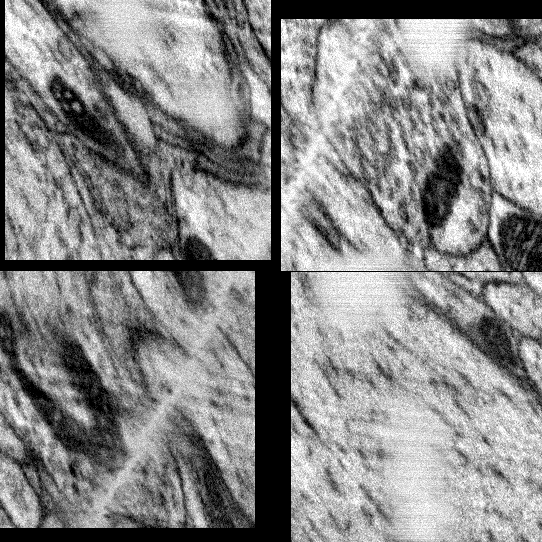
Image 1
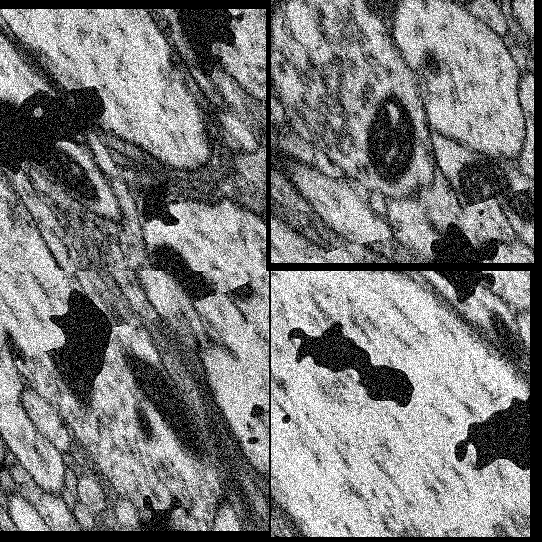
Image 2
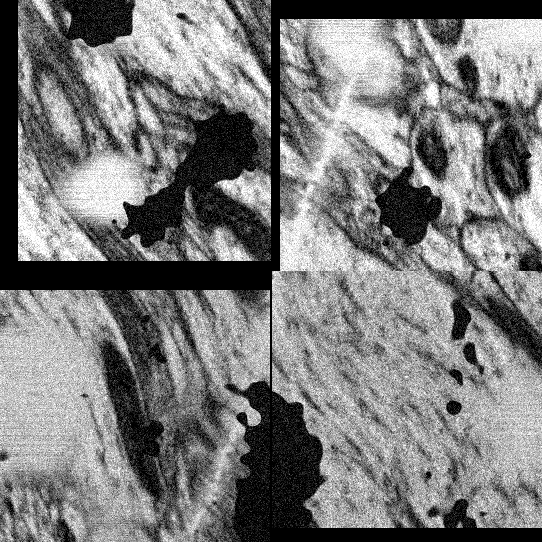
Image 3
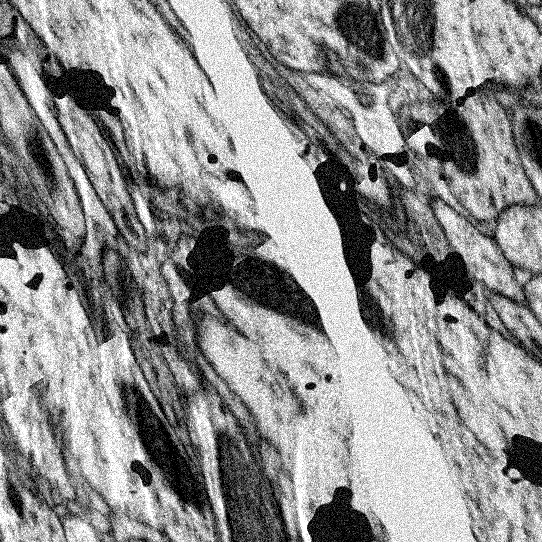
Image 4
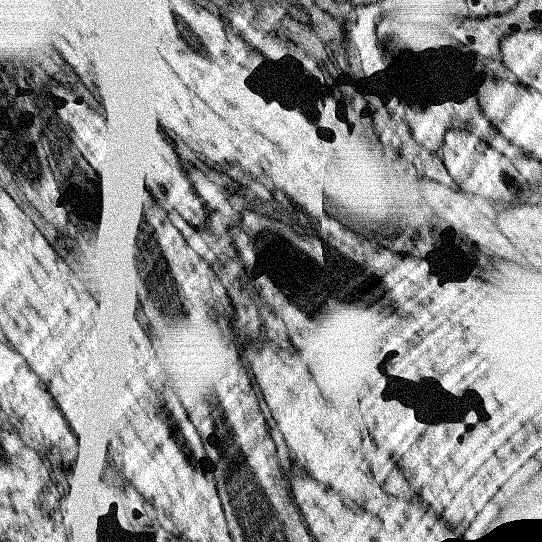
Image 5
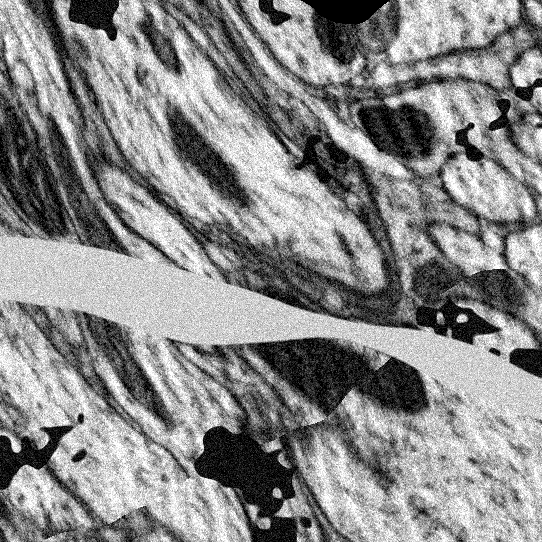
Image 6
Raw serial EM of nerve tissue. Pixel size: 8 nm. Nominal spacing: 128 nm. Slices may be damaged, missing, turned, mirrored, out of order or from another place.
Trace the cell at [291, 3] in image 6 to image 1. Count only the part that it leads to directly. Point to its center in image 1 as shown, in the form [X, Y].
[285, 34]

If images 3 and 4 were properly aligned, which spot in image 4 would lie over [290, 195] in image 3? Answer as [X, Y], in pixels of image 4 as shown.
[261, 236]

